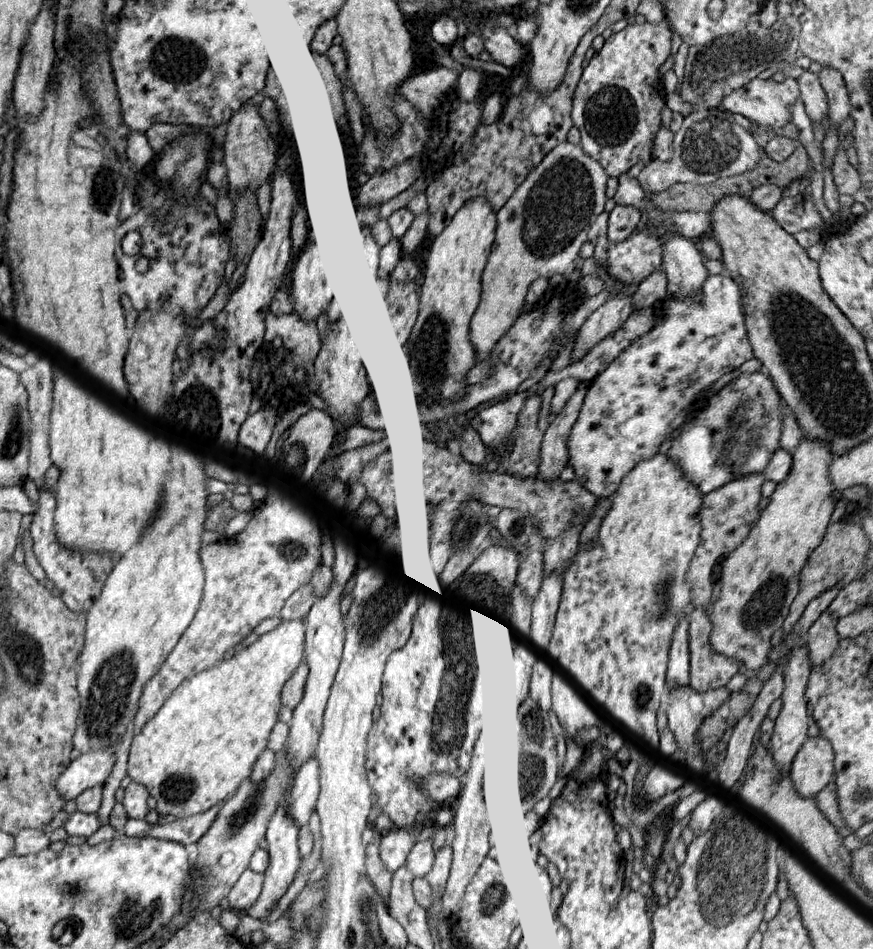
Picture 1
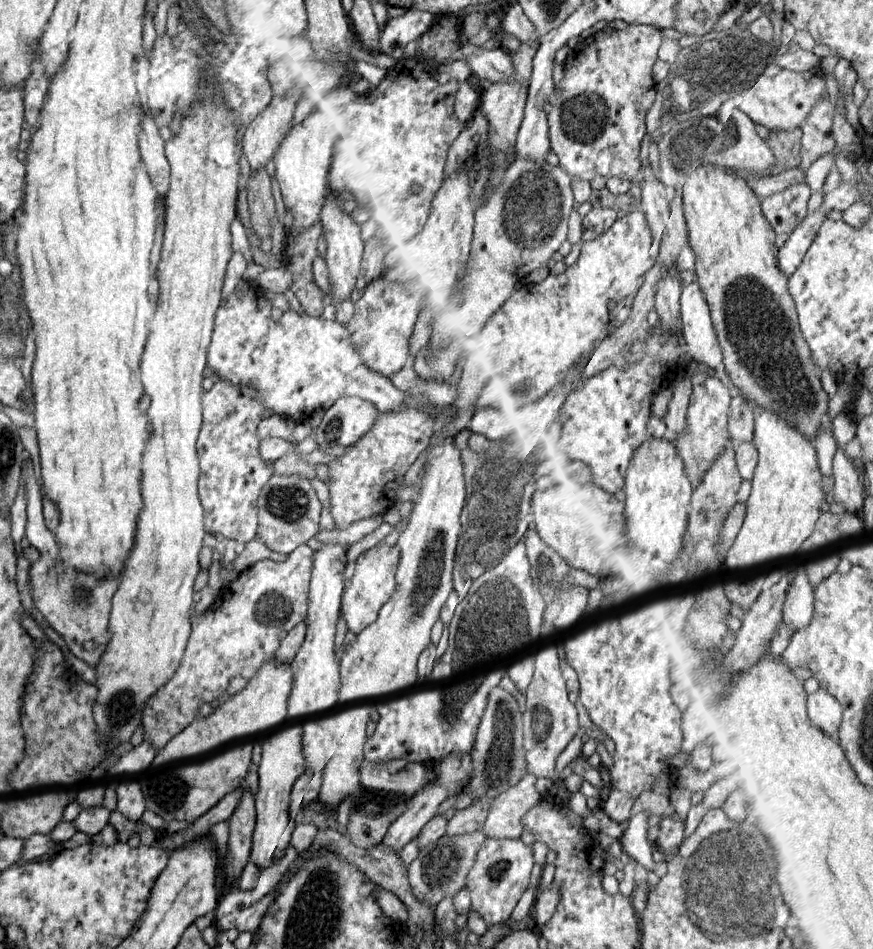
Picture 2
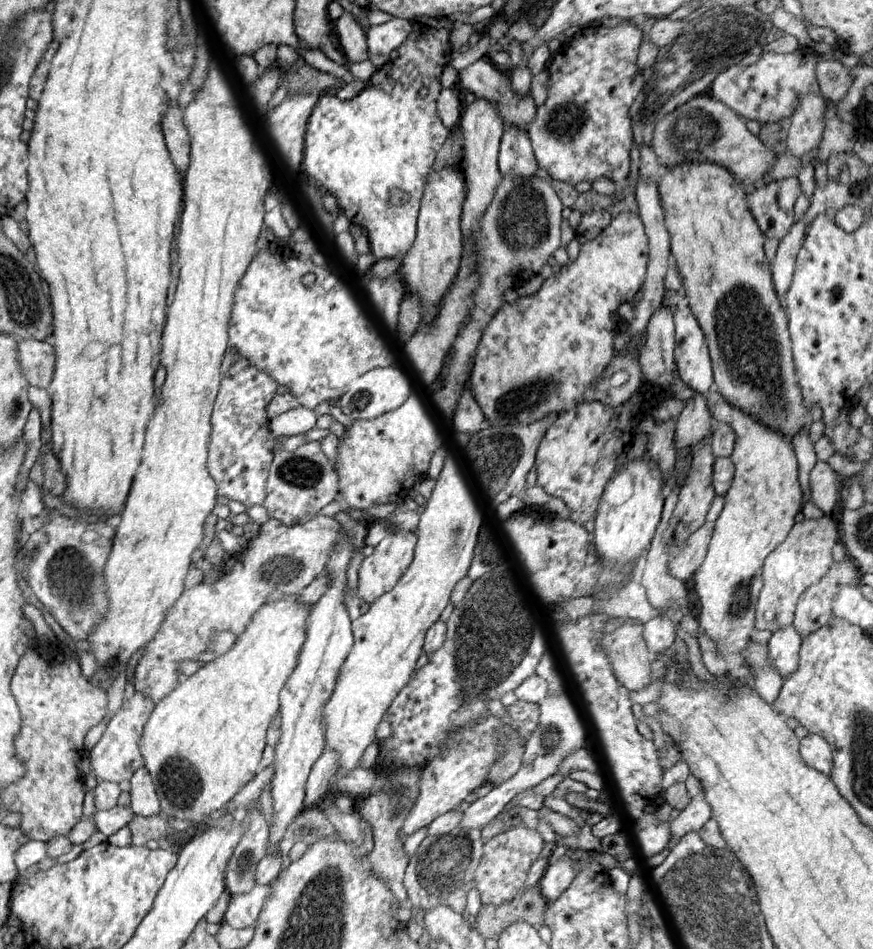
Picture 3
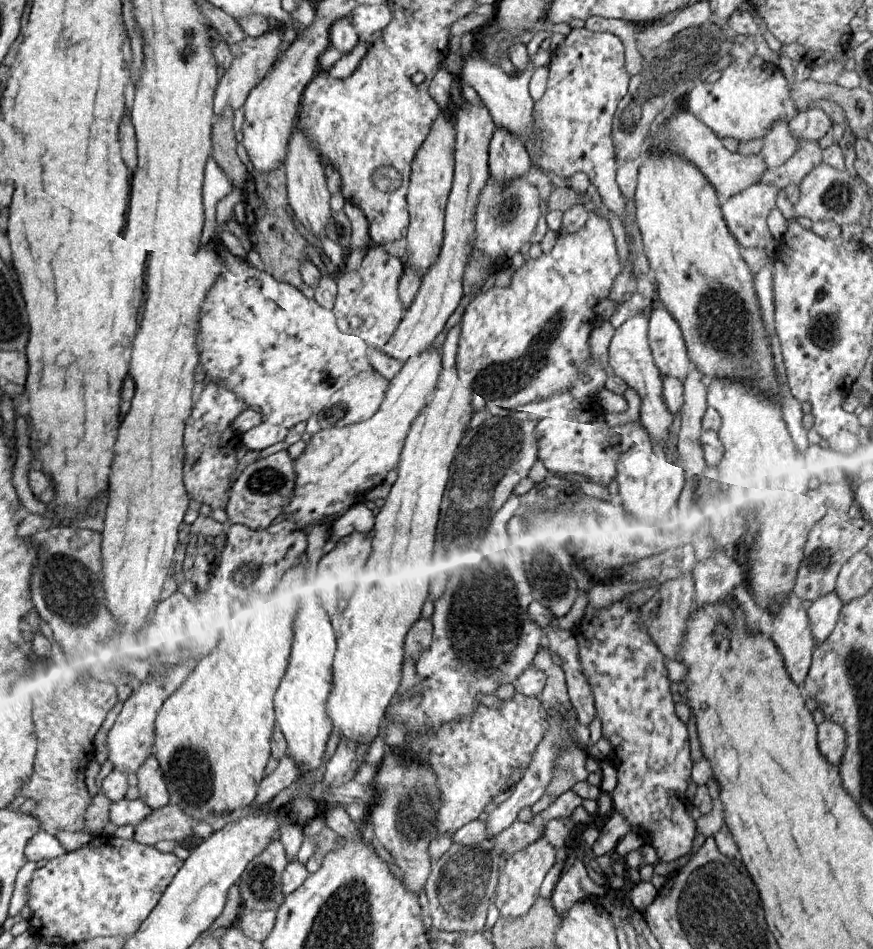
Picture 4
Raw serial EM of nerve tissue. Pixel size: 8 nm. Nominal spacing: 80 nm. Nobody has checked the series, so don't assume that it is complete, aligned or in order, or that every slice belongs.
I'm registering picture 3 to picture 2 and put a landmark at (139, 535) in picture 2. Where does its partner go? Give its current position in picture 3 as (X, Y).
(137, 503)

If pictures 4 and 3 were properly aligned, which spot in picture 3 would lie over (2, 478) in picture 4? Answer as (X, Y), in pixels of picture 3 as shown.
(20, 471)

